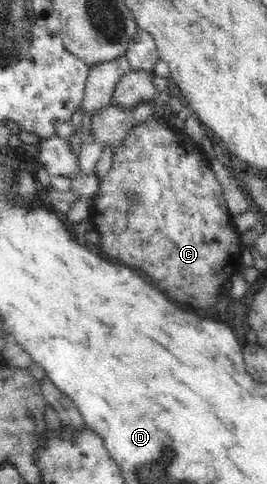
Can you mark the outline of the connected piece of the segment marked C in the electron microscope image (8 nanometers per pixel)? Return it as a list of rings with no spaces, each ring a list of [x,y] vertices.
[[[154,114],[150,115],[144,123],[134,125],[125,139],[113,149],[112,166],[108,173],[102,177],[98,183],[98,191],[96,195],[91,195],[92,207],[90,207],[89,218],[92,221],[93,230],[100,234],[101,240],[98,244],[100,250],[112,259],[120,260],[120,263],[134,267],[144,277],[148,277],[160,292],[166,293],[170,299],[176,299],[180,304],[189,305],[192,309],[213,308],[217,302],[217,295],[223,290],[224,285],[230,280],[230,277],[238,272],[241,267],[241,257],[244,250],[241,245],[240,234],[232,224],[233,215],[229,213],[226,200],[223,196],[223,189],[217,177],[208,167],[208,163],[204,159],[202,149],[196,145],[185,133],[176,127],[166,124],[165,121],[158,121],[154,118]]]

